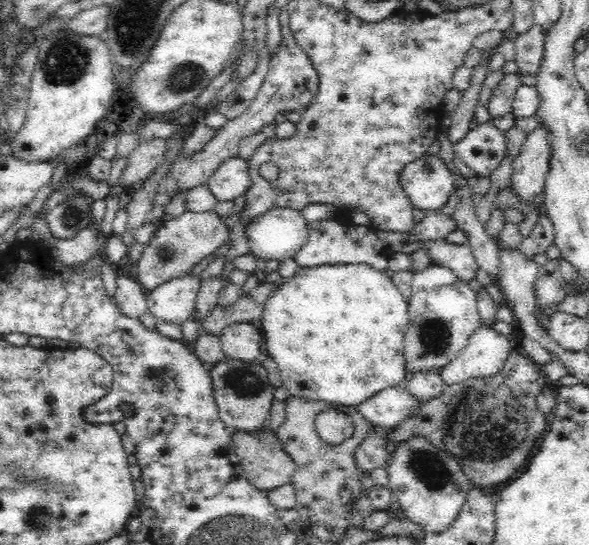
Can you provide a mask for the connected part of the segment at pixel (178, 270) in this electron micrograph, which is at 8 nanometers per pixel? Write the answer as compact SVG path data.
M185 210L178 215L163 217L136 260L139 282L149 292L162 282L187 272L203 258L213 254L226 242L226 238L225 227L215 211L193 213Z

